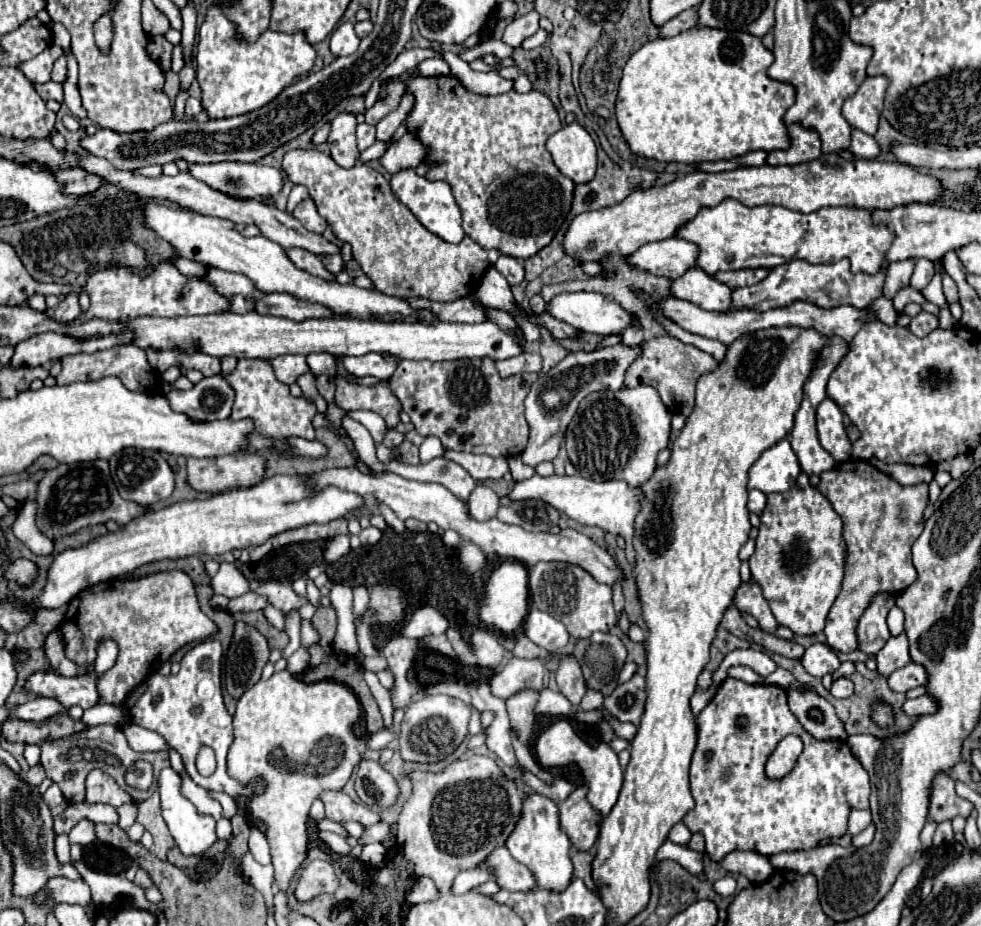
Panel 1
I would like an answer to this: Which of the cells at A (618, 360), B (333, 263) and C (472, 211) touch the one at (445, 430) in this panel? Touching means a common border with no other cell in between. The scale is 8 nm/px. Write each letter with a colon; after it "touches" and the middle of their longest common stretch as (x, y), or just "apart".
A: touches (524, 413)
B: apart
C: apart

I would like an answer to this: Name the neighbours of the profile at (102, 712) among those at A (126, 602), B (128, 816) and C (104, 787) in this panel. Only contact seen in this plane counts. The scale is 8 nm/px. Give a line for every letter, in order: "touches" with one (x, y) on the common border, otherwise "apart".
A: touches (112, 703)
B: apart
C: apart

